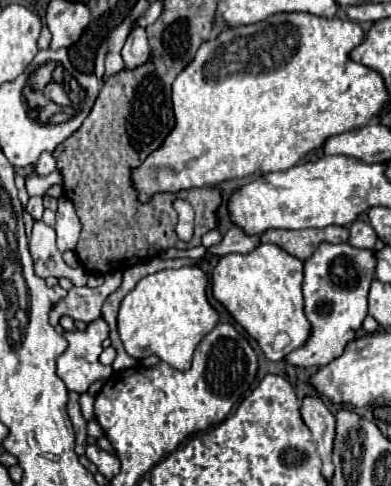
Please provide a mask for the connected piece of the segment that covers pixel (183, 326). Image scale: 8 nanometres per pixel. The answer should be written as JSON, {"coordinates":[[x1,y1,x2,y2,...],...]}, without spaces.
{"coordinates":[[199,266,159,270,139,280,123,298,117,318,127,354,137,360,155,354,175,370,189,370,197,344,219,322,219,312,207,300,207,284,209,280]]}

